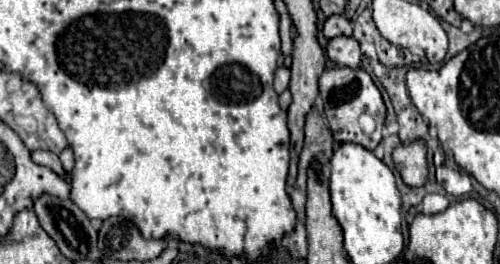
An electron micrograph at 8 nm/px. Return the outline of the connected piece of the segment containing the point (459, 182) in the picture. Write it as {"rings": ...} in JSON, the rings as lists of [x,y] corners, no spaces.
{"rings":[[[448,166],[436,168],[436,178],[438,182],[444,186],[444,190],[452,196],[464,196],[468,192],[472,192],[472,180],[468,174],[450,170]]]}

